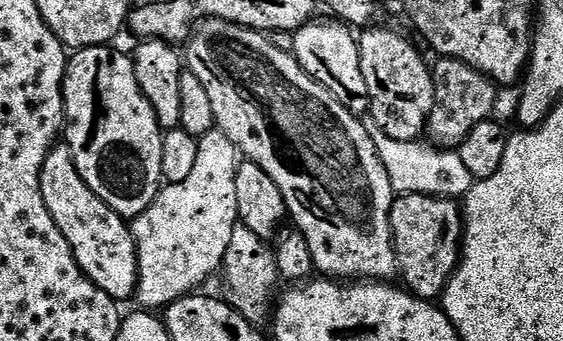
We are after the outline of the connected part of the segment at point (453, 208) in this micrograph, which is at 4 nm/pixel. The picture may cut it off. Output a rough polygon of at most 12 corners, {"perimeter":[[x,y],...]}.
{"perimeter":[[397,195],[390,226],[403,287],[435,301],[456,273],[455,199]]}

